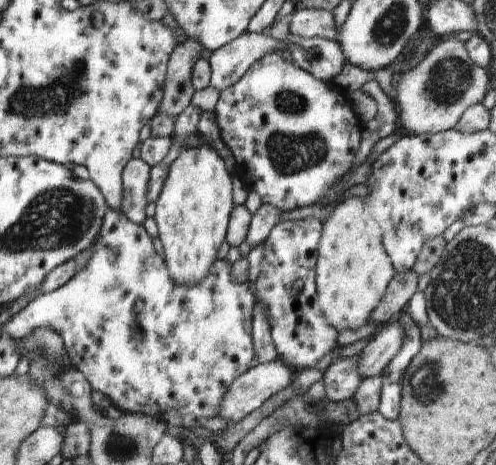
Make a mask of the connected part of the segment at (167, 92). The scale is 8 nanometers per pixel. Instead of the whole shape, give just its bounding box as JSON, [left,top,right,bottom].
[158,38,203,118]

